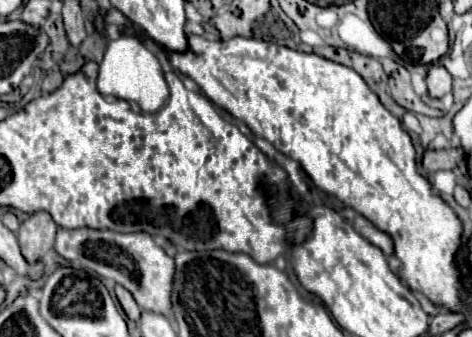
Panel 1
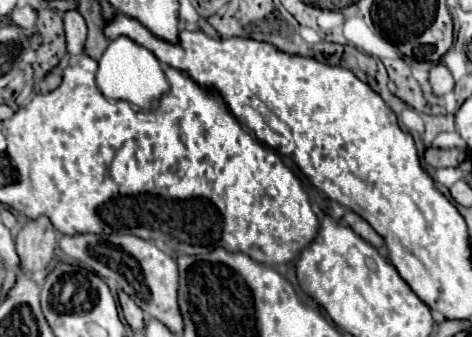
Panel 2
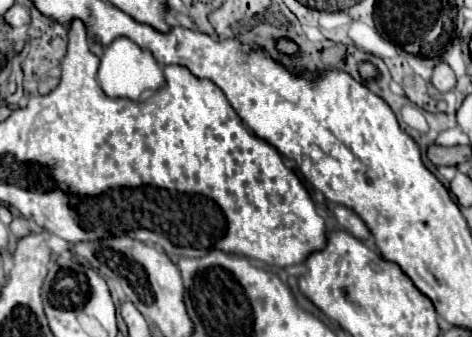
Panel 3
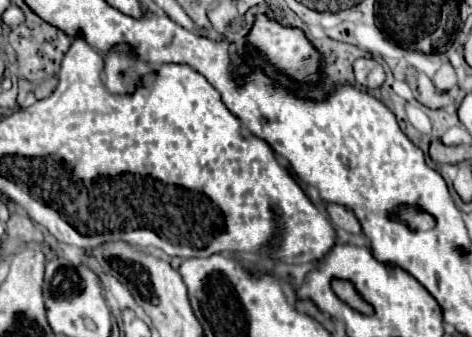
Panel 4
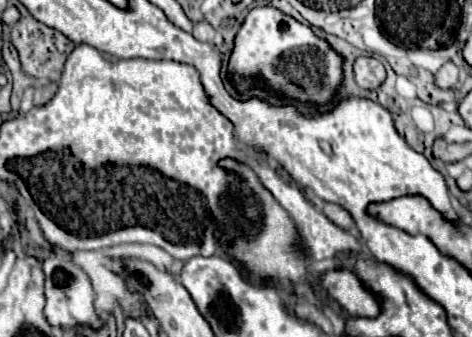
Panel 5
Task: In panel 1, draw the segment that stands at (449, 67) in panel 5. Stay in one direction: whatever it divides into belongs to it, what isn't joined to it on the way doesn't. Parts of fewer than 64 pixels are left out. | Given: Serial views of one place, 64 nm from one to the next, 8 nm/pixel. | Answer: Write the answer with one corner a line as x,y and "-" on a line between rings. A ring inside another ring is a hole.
432,64
426,84
428,84
428,92
432,98
442,98
444,94
452,90
452,76
442,64

